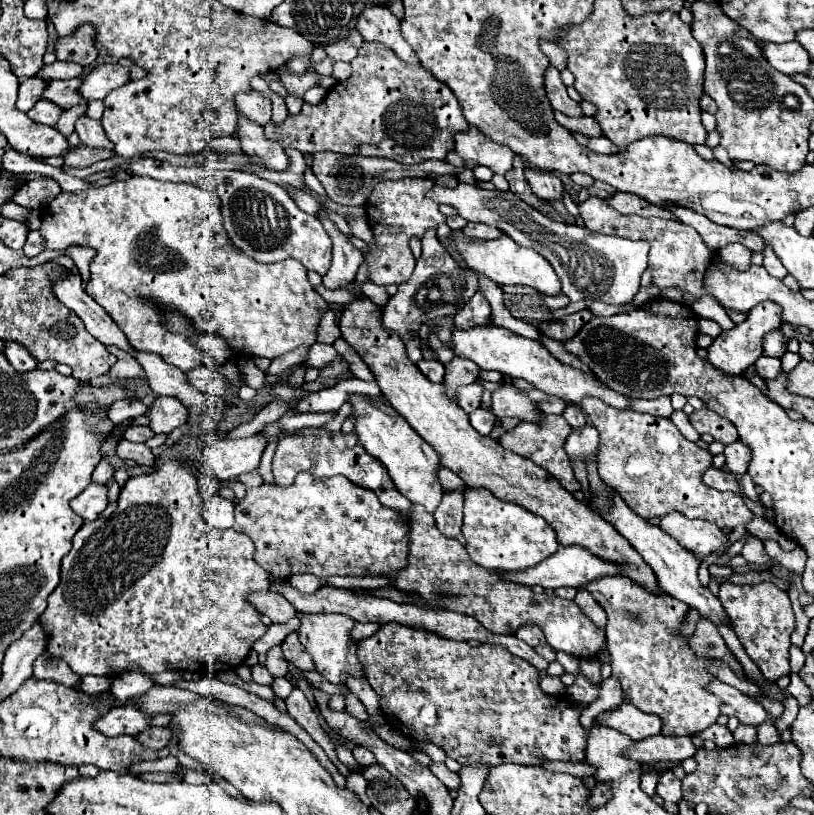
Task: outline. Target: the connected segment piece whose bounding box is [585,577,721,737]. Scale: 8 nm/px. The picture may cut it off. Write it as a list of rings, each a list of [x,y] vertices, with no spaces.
[[[599,577],[591,585],[585,585],[585,589],[607,611],[605,633],[607,633],[607,651],[611,657],[611,669],[615,679],[619,679],[623,691],[627,693],[629,701],[635,707],[645,709],[645,713],[657,713],[663,721],[661,733],[667,737],[671,735],[691,737],[701,733],[709,725],[713,725],[721,715],[719,697],[713,697],[713,693],[709,693],[705,687],[717,679],[709,671],[709,667],[717,663],[717,659],[697,655],[689,645],[689,637],[683,637],[679,633],[691,607],[673,599],[667,593],[661,593],[661,595],[649,593],[647,589],[643,589],[643,585],[631,581],[629,577]]]

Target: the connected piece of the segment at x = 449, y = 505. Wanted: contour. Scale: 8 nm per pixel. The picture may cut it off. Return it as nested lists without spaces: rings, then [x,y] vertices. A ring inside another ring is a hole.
[[[447,491],[441,505],[433,513],[437,529],[449,537],[455,539],[461,535],[463,525],[463,491]]]

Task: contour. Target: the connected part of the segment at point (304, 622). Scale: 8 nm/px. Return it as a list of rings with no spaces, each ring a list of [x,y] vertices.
[[[301,615],[299,639],[313,657],[315,669],[333,685],[345,685],[349,677],[365,677],[363,665],[357,657],[357,641],[351,637],[353,627],[355,621],[347,615]]]

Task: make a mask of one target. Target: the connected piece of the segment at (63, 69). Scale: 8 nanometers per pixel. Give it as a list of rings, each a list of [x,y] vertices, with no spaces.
[[[55,61],[55,63],[51,63],[51,65],[43,65],[37,75],[47,77],[47,79],[73,79],[73,77],[81,75],[83,69],[85,69],[85,67],[81,67],[81,65],[77,65],[77,63]]]

